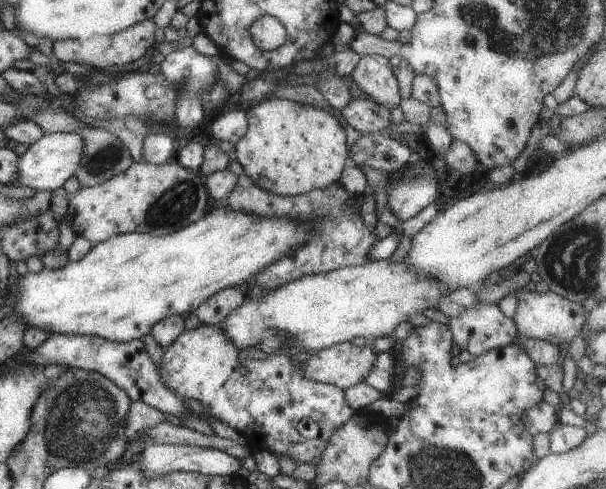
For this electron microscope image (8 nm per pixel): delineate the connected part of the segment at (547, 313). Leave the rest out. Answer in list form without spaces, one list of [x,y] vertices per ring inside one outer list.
[[[542,287],[531,293],[523,288],[518,289],[515,292],[515,297],[517,307],[512,320],[519,337],[539,339],[539,341],[549,342],[563,348],[571,339],[575,338],[575,335],[581,331],[581,327],[585,325],[588,312],[581,307],[579,302],[569,301]]]

